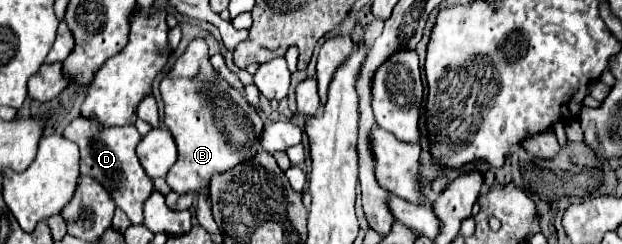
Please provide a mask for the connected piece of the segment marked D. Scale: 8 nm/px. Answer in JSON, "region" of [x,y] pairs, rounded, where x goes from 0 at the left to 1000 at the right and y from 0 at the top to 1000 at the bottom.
{"region":[[[127,480],[121,488],[101,545],[108,570],[121,578],[130,611],[130,717],[140,717],[153,742],[159,742],[185,824],[191,857],[204,873],[211,914],[227,922],[230,914],[230,832],[236,807],[249,783],[246,742],[230,701],[223,652],[220,652],[220,594],[227,578],[227,553],[214,512],[207,520],[166,520],[156,496]]]}

